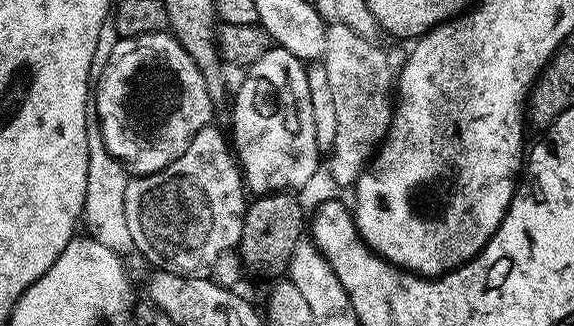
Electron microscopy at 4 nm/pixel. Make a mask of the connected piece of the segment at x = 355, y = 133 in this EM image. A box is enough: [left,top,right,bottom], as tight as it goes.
[322,23,394,188]

